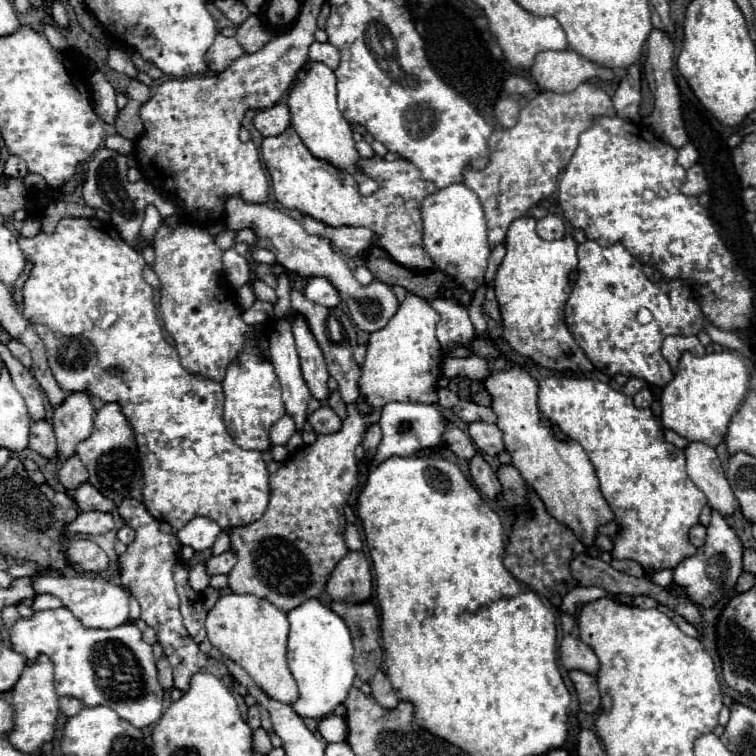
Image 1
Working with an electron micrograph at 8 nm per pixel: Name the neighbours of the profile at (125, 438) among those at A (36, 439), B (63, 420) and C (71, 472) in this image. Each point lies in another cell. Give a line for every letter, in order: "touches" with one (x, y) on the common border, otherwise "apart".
A: apart
B: touches (89, 435)
C: touches (84, 465)

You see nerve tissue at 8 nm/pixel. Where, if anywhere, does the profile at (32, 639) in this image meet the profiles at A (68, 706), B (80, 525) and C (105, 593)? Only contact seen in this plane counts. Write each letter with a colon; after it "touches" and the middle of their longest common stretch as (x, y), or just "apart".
A: touches (74, 696)
B: apart
C: touches (86, 626)

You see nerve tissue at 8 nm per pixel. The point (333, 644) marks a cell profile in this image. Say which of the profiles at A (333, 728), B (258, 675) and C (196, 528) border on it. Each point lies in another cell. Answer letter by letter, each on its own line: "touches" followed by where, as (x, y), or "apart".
A: touches (325, 716)
B: touches (287, 661)
C: apart

